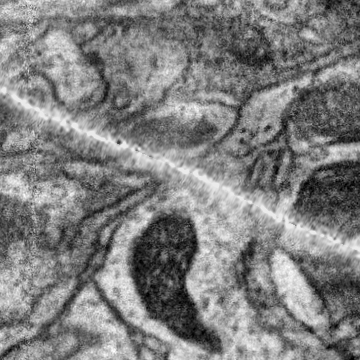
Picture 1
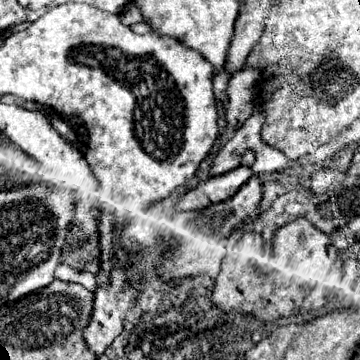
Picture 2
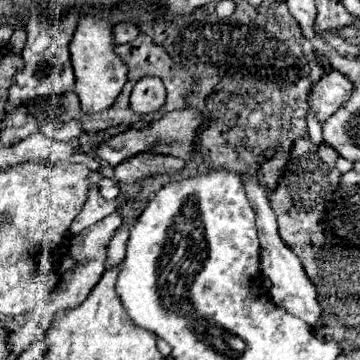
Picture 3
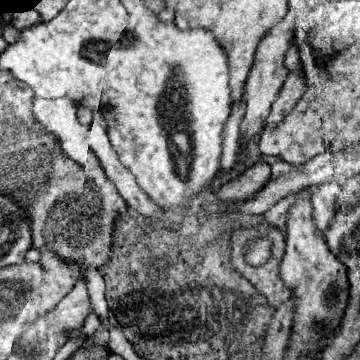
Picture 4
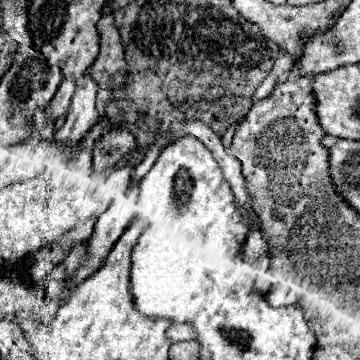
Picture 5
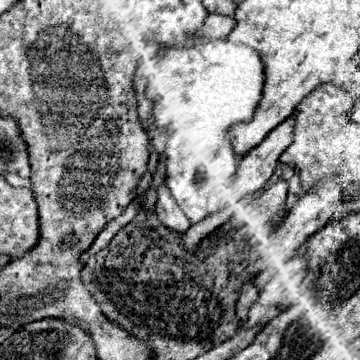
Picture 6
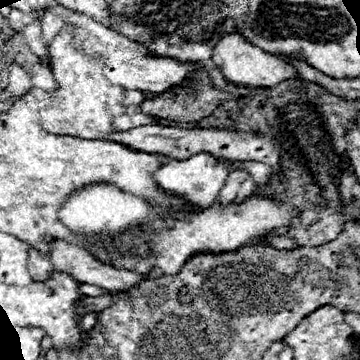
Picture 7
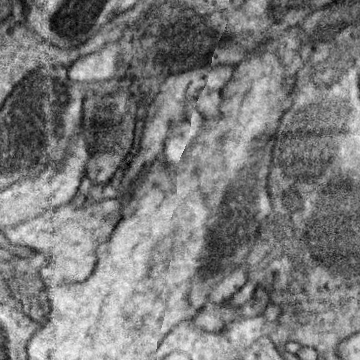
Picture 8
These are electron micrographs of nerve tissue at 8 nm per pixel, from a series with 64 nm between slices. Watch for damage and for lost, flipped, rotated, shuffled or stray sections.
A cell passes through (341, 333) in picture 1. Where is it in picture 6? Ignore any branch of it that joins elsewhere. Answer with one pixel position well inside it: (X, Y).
(203, 85)

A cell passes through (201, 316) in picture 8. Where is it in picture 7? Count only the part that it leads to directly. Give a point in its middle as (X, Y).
(40, 267)

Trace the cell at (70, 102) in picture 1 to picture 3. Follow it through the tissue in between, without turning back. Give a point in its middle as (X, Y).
(100, 75)

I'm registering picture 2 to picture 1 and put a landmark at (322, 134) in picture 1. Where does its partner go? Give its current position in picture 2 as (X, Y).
(59, 291)

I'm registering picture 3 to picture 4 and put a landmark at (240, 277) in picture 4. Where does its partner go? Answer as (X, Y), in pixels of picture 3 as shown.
(171, 70)

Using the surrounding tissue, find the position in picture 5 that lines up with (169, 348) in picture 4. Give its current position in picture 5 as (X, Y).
(224, 5)

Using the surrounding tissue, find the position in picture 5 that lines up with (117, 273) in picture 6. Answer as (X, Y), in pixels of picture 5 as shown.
(239, 61)

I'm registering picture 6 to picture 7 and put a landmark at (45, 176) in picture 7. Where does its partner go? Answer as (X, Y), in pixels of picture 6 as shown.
(283, 60)

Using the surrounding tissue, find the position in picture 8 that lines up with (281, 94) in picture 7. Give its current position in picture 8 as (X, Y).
(144, 50)

